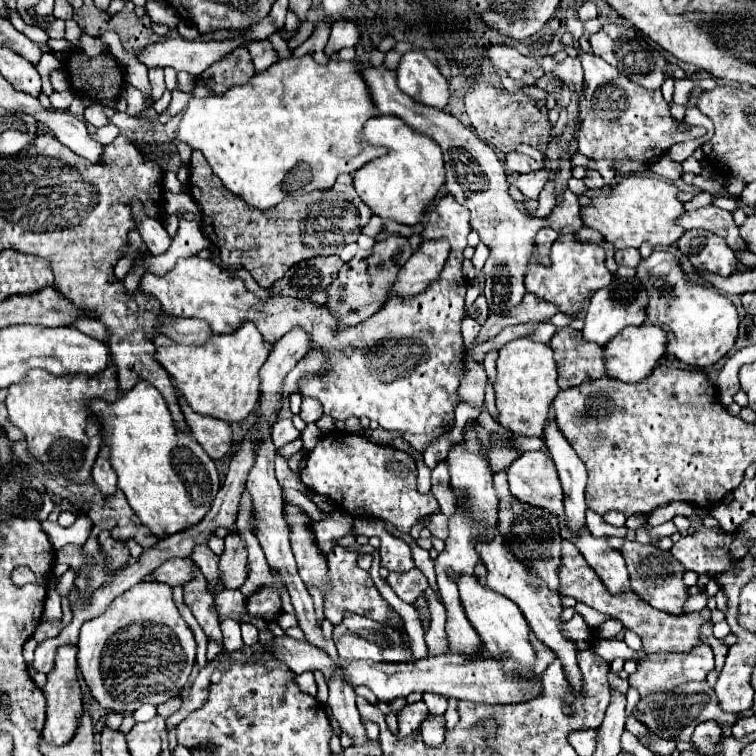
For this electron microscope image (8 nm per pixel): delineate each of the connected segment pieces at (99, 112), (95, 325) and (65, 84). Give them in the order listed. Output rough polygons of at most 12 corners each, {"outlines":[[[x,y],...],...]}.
{"outlines":[[[101,103],[85,109],[85,121],[95,127],[111,125]],[[77,317],[71,327],[107,341],[107,331],[97,319]],[[61,69],[51,71],[49,81],[55,91],[67,91],[69,77]]]}

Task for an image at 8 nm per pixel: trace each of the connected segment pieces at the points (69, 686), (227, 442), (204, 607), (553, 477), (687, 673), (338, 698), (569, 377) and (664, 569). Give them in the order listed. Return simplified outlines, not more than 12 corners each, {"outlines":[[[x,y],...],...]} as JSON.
{"outlines":[[[59,647],[47,673],[43,739],[71,741],[83,709],[77,647]],[[179,395],[189,433],[209,453],[221,459],[231,453],[229,423],[197,415]],[[205,577],[185,589],[185,603],[207,639],[223,645],[217,607]],[[521,453],[507,469],[511,495],[559,517],[571,537],[555,463]],[[701,643],[687,653],[653,653],[629,685],[641,697],[705,681],[715,669]],[[339,675],[329,679],[327,707],[351,737],[367,743],[355,691]],[[559,327],[561,389],[607,377],[603,349],[581,331]],[[623,541],[631,589],[681,615],[685,567],[655,545]]]}

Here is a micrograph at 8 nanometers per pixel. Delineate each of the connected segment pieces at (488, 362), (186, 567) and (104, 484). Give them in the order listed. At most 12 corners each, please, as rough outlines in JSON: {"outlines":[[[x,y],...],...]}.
{"outlines":[[[489,351],[483,365],[490,380],[496,379],[498,351]],[[169,559],[153,569],[159,583],[175,587],[193,577],[191,559]],[[101,449],[93,465],[93,481],[103,495],[117,491],[117,475]]]}

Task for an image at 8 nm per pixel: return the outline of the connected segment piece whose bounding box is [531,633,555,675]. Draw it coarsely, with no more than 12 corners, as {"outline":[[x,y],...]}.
{"outline":[[533,633],[531,643],[537,651],[535,673],[543,673],[555,655]]}

